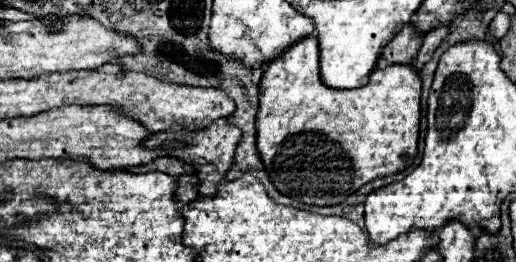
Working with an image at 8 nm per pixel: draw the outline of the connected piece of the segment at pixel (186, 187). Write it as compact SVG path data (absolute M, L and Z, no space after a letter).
M192 175L180 177L178 179L178 201L180 203L190 203L190 201L196 201L196 199L200 199L196 177L192 177Z

